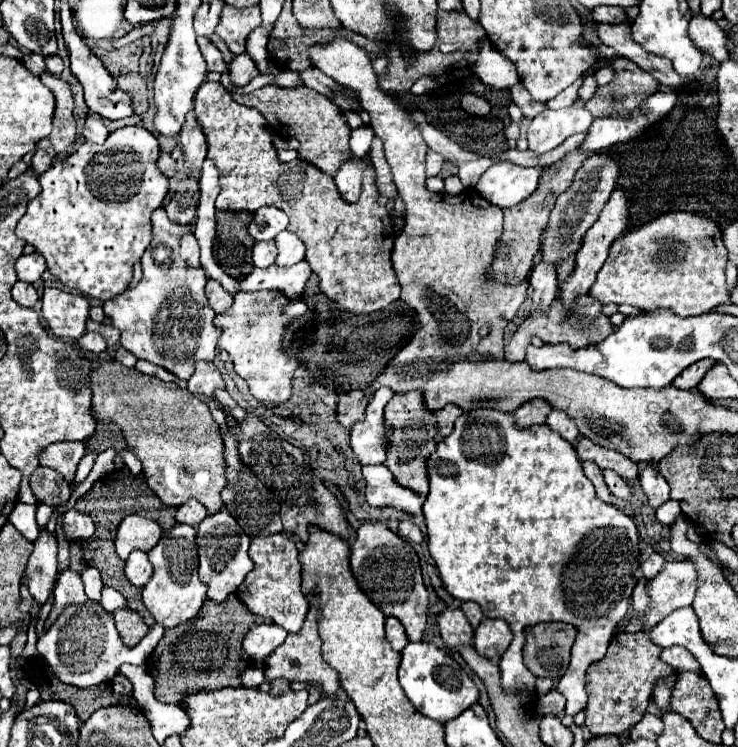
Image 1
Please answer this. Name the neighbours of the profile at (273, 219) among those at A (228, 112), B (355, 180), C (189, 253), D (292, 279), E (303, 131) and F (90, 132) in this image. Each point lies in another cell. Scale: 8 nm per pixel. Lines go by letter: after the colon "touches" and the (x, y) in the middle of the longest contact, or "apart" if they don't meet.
A: touches (277, 208)
B: apart
C: apart
D: apart
E: apart
F: apart

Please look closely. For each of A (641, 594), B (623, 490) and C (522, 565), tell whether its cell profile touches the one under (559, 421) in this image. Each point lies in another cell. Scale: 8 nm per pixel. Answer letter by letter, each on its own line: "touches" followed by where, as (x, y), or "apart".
A: apart
B: apart
C: touches (558, 433)

